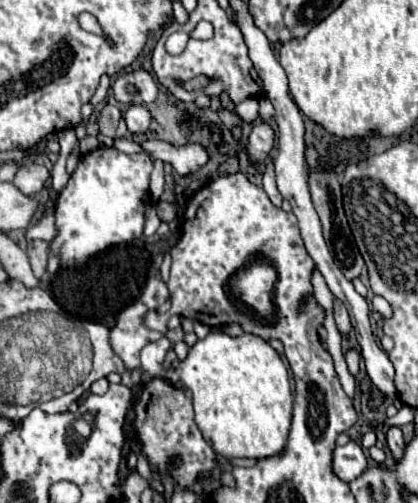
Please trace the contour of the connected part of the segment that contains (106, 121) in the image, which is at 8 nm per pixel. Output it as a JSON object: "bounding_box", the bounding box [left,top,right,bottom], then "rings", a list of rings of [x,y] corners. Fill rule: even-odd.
{"bounding_box":[98,105,124,149],"rings":[[[106,105],[102,109],[102,113],[100,113],[100,119],[98,119],[100,133],[106,135],[106,137],[110,137],[110,139],[114,139],[114,147],[116,149],[120,149],[120,145],[124,143],[122,139],[116,139],[116,127],[118,127],[120,117],[122,117],[122,113],[120,113],[120,109],[116,105]]]}

